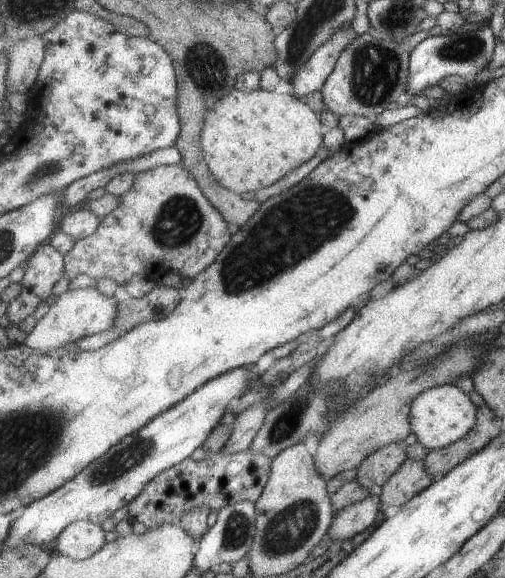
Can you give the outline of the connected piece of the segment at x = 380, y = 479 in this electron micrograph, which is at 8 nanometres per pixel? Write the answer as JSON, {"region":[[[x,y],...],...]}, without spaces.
{"region":[[[393,443],[375,454],[371,454],[361,466],[358,466],[357,479],[374,495],[381,495],[383,486],[407,462],[407,444]]]}

